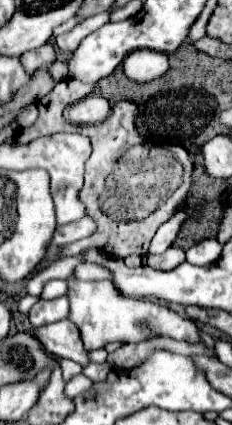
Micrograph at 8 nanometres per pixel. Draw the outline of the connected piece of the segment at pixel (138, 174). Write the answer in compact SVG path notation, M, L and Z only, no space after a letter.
M74 78L60 80L50 94L38 100L40 116L36 124L20 130L16 140L20 144L28 144L34 138L50 136L54 132L80 132L92 140L92 156L86 164L86 180L80 192L80 200L86 204L86 212L96 220L98 230L92 234L92 238L62 248L64 256L80 254L88 246L104 250L116 258L126 258L130 254L146 256L158 226L172 218L176 208L182 206L188 198L194 162L184 150L172 152L166 150L166 146L148 144L136 128L136 104L130 100L120 100L112 114L100 124L70 124L62 112L68 104L78 102L80 88L94 88L94 84L84 84Z

